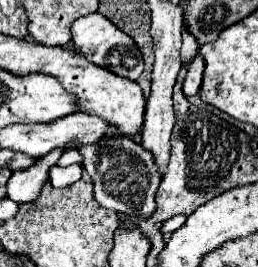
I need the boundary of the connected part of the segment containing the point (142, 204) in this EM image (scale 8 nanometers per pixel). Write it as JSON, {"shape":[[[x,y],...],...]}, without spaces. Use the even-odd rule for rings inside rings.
{"shape":[[[133,139],[121,141],[105,141],[105,145],[85,145],[79,149],[85,157],[83,167],[93,183],[93,197],[107,209],[117,213],[127,213],[135,217],[149,217],[155,209],[155,191],[161,183],[159,167],[155,165],[155,157]]]}

